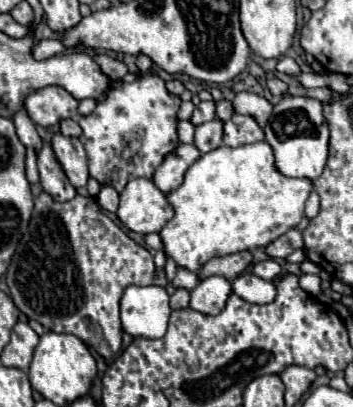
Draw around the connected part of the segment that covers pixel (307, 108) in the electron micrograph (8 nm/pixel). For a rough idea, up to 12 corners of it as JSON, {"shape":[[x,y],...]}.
{"shape":[[283,96],[265,126],[281,174],[319,178],[323,104]]}

